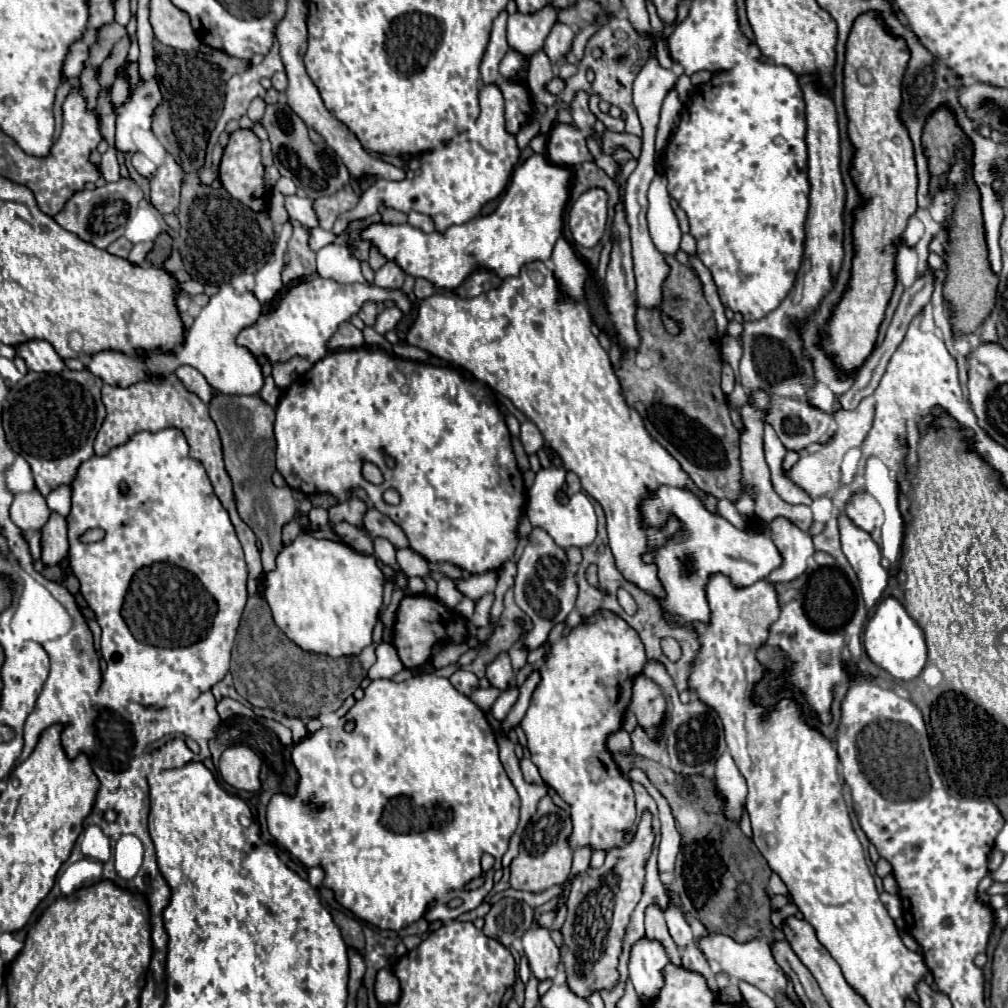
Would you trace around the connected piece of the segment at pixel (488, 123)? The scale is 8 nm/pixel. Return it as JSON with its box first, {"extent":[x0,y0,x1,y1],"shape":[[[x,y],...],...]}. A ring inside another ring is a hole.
{"extent":[333,84,521,234],"shape":[[[481,84],[479,88],[479,104],[481,114],[477,118],[477,124],[473,130],[461,132],[449,142],[441,144],[439,148],[433,148],[419,156],[421,166],[419,174],[415,178],[405,180],[375,180],[365,188],[357,208],[353,208],[349,214],[343,214],[335,226],[333,234],[341,234],[349,220],[353,218],[365,218],[377,212],[379,204],[391,206],[401,212],[417,210],[421,214],[427,214],[433,218],[435,228],[443,232],[445,228],[453,224],[463,224],[471,218],[475,218],[481,210],[481,206],[487,200],[495,200],[501,196],[511,180],[511,174],[519,162],[521,150],[517,146],[517,140],[511,132],[507,132],[505,126],[505,100],[497,84]]]}

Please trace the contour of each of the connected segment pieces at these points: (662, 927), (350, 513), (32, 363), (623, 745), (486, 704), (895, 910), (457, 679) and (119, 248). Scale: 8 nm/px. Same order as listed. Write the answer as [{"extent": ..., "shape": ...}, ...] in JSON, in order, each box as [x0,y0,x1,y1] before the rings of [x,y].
[{"extent":[645,906,681,964],"shape":[[[657,906],[647,908],[645,928],[647,928],[647,936],[651,936],[651,940],[659,940],[659,942],[663,944],[663,948],[667,950],[669,962],[671,962],[671,964],[681,964],[681,956],[679,956],[679,952],[677,952],[677,948],[675,948],[675,942],[673,942],[669,930],[667,930],[663,912],[661,912]]]},{"extent":[329,496,367,526],"shape":[[[349,496],[345,502],[341,504],[335,504],[329,508],[329,522],[349,522],[349,524],[357,524],[361,526],[361,518],[367,510],[367,504],[357,498],[357,496]]]},{"extent":[17,340,65,372],"shape":[[[27,340],[17,344],[17,354],[25,360],[29,370],[35,372],[59,372],[65,368],[63,360],[57,356],[53,346],[45,340]]]},{"extent":[607,729,633,754],"shape":[[[624,729],[612,734],[608,738],[607,746],[612,753],[633,754],[629,733]]]},{"extent":[471,688,499,712],"shape":[[[477,688],[477,690],[473,690],[471,700],[473,700],[483,712],[489,712],[491,706],[493,706],[493,702],[497,700],[497,696],[499,696],[499,692],[489,692],[489,688]]]},{"extent":[881,892,903,920],"shape":[[[883,892],[883,894],[881,894],[881,902],[885,904],[885,908],[887,908],[887,912],[889,912],[889,916],[891,916],[893,920],[901,918],[903,910],[901,910],[901,900],[899,900],[899,896],[897,896],[897,894]]]},{"extent":[449,668,479,696],"shape":[[[459,668],[455,674],[451,674],[449,680],[451,680],[451,684],[453,684],[461,694],[465,694],[465,696],[469,696],[475,686],[479,686],[479,678],[477,678],[473,672],[461,670],[461,668]]]},{"extent":[107,238,131,258],"shape":[[[125,238],[115,240],[115,244],[111,244],[111,246],[107,248],[107,252],[111,252],[113,256],[119,256],[119,258],[127,258],[129,250],[131,250],[131,244],[129,244]]]}]

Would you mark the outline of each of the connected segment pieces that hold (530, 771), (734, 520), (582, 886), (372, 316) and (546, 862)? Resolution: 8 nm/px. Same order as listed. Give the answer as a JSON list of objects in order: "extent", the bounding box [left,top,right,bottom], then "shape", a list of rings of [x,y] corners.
[{"extent":[521,758,543,784],"shape":[[[529,758],[521,760],[521,770],[523,770],[523,776],[525,776],[527,782],[531,782],[531,784],[541,784],[543,782],[537,768],[535,768],[535,764]]]},{"extent":[717,500,747,530],"shape":[[[719,500],[719,504],[717,504],[717,508],[719,508],[719,512],[735,526],[735,528],[739,528],[739,530],[747,530],[747,524],[743,522],[743,518],[741,518],[741,514],[737,512],[737,508],[729,502],[729,500]]]},{"extent":[559,810,655,1000],"shape":[[[645,810],[633,840],[625,846],[615,846],[609,850],[601,868],[587,868],[587,872],[579,874],[573,882],[567,900],[567,916],[561,926],[563,946],[559,952],[567,976],[567,986],[579,998],[589,1000],[593,992],[613,990],[619,984],[617,962],[623,952],[623,936],[631,922],[631,912],[643,896],[645,864],[653,852],[655,842],[651,820],[653,814]]]},{"extent":[359,302,377,326],"shape":[[[367,302],[361,312],[359,312],[359,318],[365,322],[365,326],[375,326],[375,320],[377,320],[377,308],[373,302]]]},{"extent":[511,796,573,894],"shape":[[[545,796],[539,802],[535,816],[529,820],[521,836],[521,848],[517,858],[511,862],[511,888],[529,890],[537,894],[551,886],[563,884],[571,872],[571,860],[573,860],[573,850],[569,844],[571,828],[573,824],[569,810],[555,806],[551,796]]]}]

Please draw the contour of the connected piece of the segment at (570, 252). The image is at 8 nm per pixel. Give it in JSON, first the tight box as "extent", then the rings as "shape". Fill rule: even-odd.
{"extent":[551,238,587,298],"shape":[[[565,238],[557,240],[551,260],[553,260],[555,276],[561,284],[561,288],[565,290],[565,294],[569,294],[573,298],[583,298],[583,284],[587,278],[587,268],[577,258],[573,246]]]}

